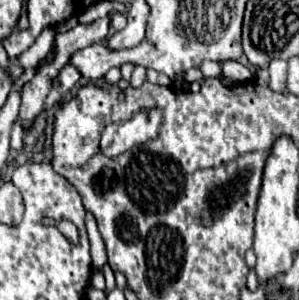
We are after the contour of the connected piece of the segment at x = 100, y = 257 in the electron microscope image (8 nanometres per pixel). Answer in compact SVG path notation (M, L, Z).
M86 214L86 228L88 228L90 246L92 246L92 264L94 264L96 270L102 270L104 264L108 262L108 256L106 256L106 248L104 248L104 242L100 238L100 232L96 228L96 222L94 222L92 214Z

